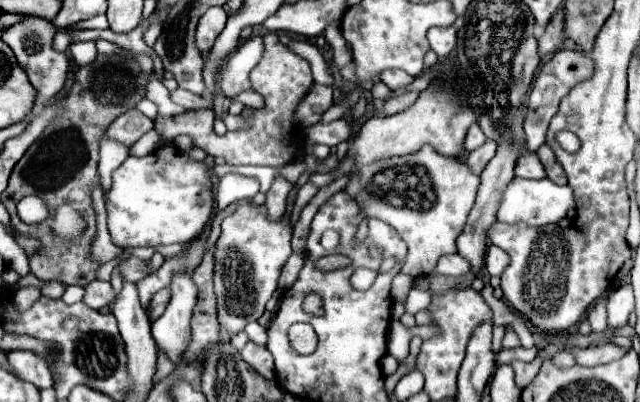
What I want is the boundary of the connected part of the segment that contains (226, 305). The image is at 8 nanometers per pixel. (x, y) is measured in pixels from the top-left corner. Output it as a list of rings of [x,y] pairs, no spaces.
[[[242,200],[238,210],[224,218],[222,234],[216,244],[216,268],[214,268],[214,290],[216,290],[216,312],[220,322],[220,338],[230,340],[242,332],[248,320],[258,320],[264,314],[264,306],[276,290],[278,276],[286,260],[290,258],[292,230],[288,222],[270,222],[264,206],[252,206]]]

